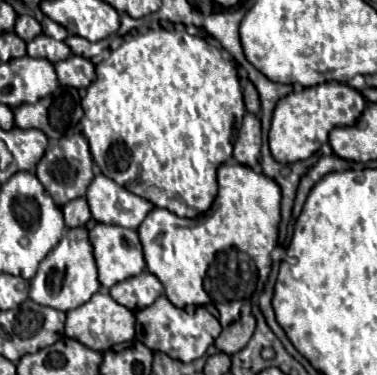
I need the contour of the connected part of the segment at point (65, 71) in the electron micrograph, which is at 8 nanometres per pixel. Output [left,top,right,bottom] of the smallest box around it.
[55,56,95,88]

